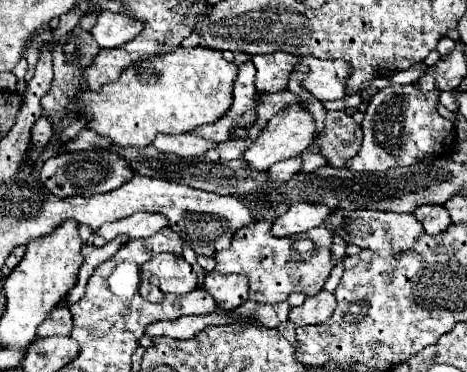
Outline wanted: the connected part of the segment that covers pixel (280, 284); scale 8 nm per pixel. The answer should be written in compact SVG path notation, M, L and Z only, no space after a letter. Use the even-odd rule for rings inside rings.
M254 212L254 216L258 216L256 224L238 230L232 238L230 248L218 252L216 270L220 274L246 276L250 284L248 300L252 302L278 304L284 302L292 292L302 292L306 294L306 298L322 292L324 282L328 280L330 270L334 268L334 258L330 252L332 234L326 230L326 226L322 224L310 228L308 232L292 238L274 238L270 234L274 216L270 216L270 212Z

